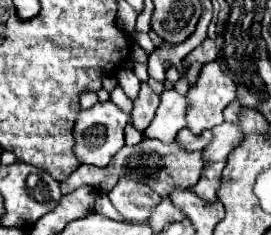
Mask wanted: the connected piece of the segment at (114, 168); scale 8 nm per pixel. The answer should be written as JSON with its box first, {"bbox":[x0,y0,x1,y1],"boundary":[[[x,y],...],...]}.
{"bbox":[60,139,204,197],"boundary":[[[144,139],[142,143],[138,143],[134,147],[122,147],[116,153],[116,157],[112,157],[108,167],[80,165],[72,173],[72,177],[68,177],[60,183],[60,189],[64,189],[64,193],[70,193],[82,185],[92,185],[96,191],[108,193],[118,183],[120,177],[132,177],[134,181],[150,185],[160,197],[170,197],[170,193],[174,189],[190,189],[192,185],[196,185],[196,181],[200,179],[202,167],[204,167],[204,159],[202,159],[200,151],[184,151],[176,143],[162,145],[156,139]]]}

